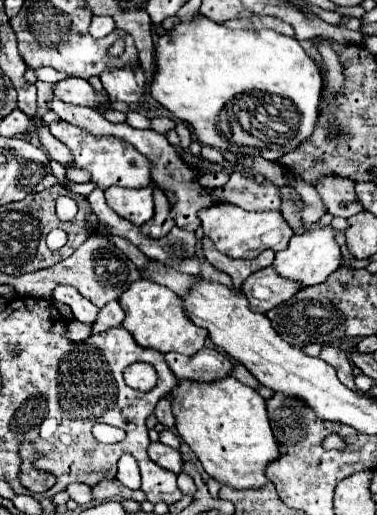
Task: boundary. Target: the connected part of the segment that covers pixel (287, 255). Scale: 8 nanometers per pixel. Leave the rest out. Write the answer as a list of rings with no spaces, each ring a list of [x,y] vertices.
[[[322,226],[322,228],[314,228],[314,230],[304,230],[302,234],[294,234],[290,238],[288,248],[278,252],[276,260],[274,260],[274,268],[280,276],[298,280],[304,286],[314,286],[314,284],[326,282],[326,278],[334,270],[338,270],[340,264],[342,264],[340,246],[336,242],[336,232],[332,226]]]

